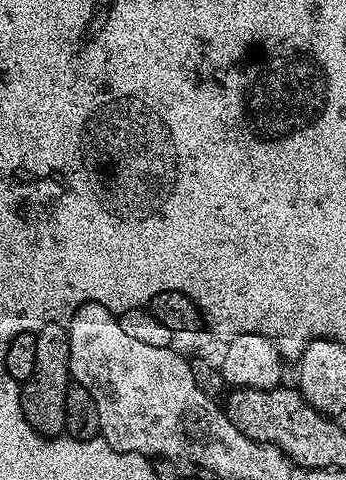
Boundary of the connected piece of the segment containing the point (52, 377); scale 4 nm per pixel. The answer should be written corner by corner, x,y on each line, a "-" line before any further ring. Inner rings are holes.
48,323
37,330
35,342
37,356
33,359
33,375
29,375
29,379
22,382
19,391
21,411
38,433
42,433
46,438
54,437
62,434
67,428
65,395
68,387
73,384
69,367
69,335
62,324

